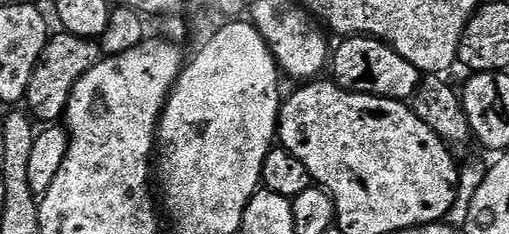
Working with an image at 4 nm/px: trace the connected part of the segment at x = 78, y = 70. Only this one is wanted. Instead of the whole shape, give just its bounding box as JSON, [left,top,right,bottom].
[26,33,102,125]

